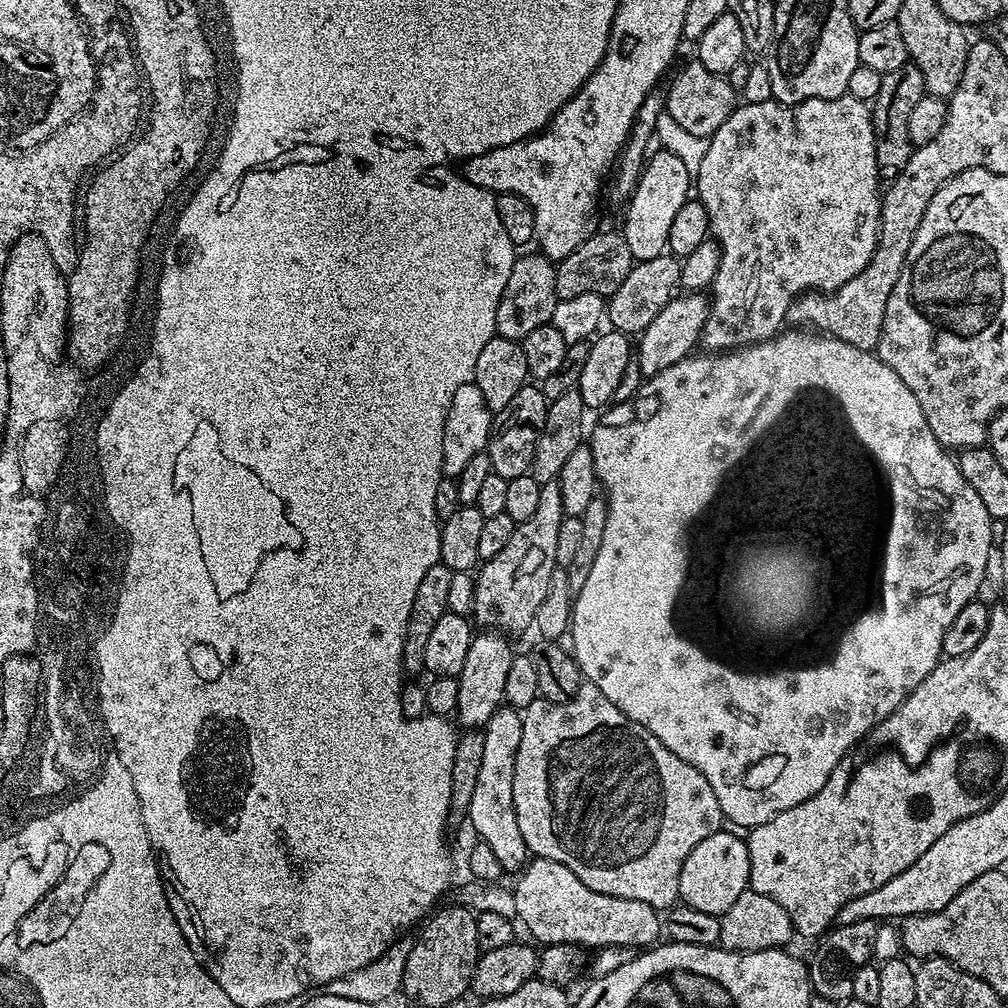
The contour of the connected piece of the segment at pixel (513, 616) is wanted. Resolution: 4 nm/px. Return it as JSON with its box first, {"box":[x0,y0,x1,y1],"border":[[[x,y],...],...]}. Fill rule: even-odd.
{"box":[471,483,565,634],"border":[[[559,483],[541,484],[540,489],[542,495],[534,518],[518,524],[506,550],[494,554],[492,560],[483,561],[475,573],[476,593],[471,619],[477,625],[480,623],[481,629],[501,634],[524,632],[527,628],[529,631],[536,619],[538,606],[542,606],[542,598],[546,598],[550,574],[554,574],[558,566],[558,526],[562,526],[565,515]]]}

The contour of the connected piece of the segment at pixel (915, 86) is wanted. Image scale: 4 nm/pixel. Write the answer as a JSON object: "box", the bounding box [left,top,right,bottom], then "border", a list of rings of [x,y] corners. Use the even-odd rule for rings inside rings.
{"box":[870,63,926,182],"border":[[[914,63],[898,66],[898,70],[890,70],[882,78],[882,90],[878,90],[878,98],[873,100],[870,107],[872,110],[872,125],[876,135],[876,161],[880,171],[880,179],[891,182],[906,170],[906,162],[910,162],[913,146],[910,142],[910,113],[914,111],[914,105],[926,95],[922,70]]]}

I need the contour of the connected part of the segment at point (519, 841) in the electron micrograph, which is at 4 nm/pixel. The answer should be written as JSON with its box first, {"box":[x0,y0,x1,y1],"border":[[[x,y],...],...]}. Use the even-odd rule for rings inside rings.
{"box":[466,706,530,874],"border":[[[502,706],[490,714],[482,731],[482,770],[478,770],[478,786],[474,786],[474,798],[470,798],[466,820],[472,823],[473,830],[480,835],[477,836],[479,843],[490,846],[490,851],[498,857],[498,866],[502,866],[505,873],[516,874],[530,859],[526,838],[522,838],[522,830],[518,826],[518,814],[514,814],[512,781],[512,767],[522,742],[522,715],[511,706]]]}

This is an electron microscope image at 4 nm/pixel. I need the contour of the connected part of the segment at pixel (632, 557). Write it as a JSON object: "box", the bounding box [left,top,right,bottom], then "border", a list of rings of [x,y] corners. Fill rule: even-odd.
{"box":[570,330,994,830],"border":[[[784,330],[784,331],[781,331],[781,332],[780,332],[780,333],[779,333],[779,334],[777,334],[777,335],[775,335],[775,336],[773,336],[773,337],[772,337],[772,339],[770,339],[770,340],[763,340],[763,342],[761,342],[761,344],[749,344],[749,345],[748,345],[748,347],[746,347],[746,348],[737,348],[737,349],[735,349],[735,350],[733,350],[733,351],[730,351],[730,352],[721,352],[721,353],[719,353],[719,354],[703,354],[703,355],[704,355],[704,356],[699,356],[699,354],[693,354],[693,355],[690,355],[690,356],[688,356],[688,357],[686,357],[686,359],[684,359],[684,360],[683,360],[683,361],[682,361],[682,362],[674,362],[674,366],[670,366],[670,370],[669,370],[669,371],[668,371],[668,372],[663,372],[663,374],[661,374],[661,375],[660,375],[660,376],[659,376],[659,377],[658,377],[658,378],[648,378],[648,379],[645,379],[645,380],[644,380],[644,381],[643,381],[643,384],[642,384],[642,394],[637,394],[637,395],[636,395],[636,396],[634,396],[634,397],[632,397],[632,398],[630,398],[630,400],[629,400],[629,401],[626,401],[626,402],[624,402],[624,403],[622,403],[622,404],[615,404],[615,403],[613,403],[613,404],[612,404],[612,405],[611,405],[611,407],[609,407],[609,408],[608,408],[608,409],[607,409],[607,412],[606,412],[606,415],[608,415],[608,417],[606,417],[606,418],[605,418],[605,420],[604,420],[604,421],[602,421],[602,422],[601,422],[601,424],[600,424],[600,425],[598,425],[598,426],[597,426],[597,428],[596,428],[596,429],[594,429],[594,430],[593,430],[593,432],[592,432],[592,429],[591,429],[591,432],[590,432],[590,440],[591,440],[591,436],[592,436],[592,441],[590,441],[590,447],[591,447],[591,449],[592,449],[592,453],[593,453],[593,454],[594,454],[594,470],[595,470],[595,471],[596,471],[596,478],[597,478],[597,481],[599,481],[599,483],[600,483],[600,484],[601,484],[601,485],[602,485],[602,488],[603,488],[603,491],[604,491],[604,492],[605,492],[605,493],[606,493],[606,499],[607,499],[607,502],[608,502],[608,517],[607,517],[607,518],[606,518],[606,531],[605,531],[605,533],[604,533],[604,536],[603,536],[603,538],[602,538],[602,547],[600,547],[600,548],[599,548],[599,550],[598,550],[598,558],[594,558],[594,567],[592,567],[592,568],[591,568],[591,570],[590,570],[590,578],[586,578],[586,586],[582,586],[582,590],[581,590],[581,591],[580,591],[580,592],[577,592],[577,593],[575,593],[575,596],[574,596],[574,603],[573,603],[573,605],[572,605],[572,622],[571,622],[571,625],[570,625],[570,641],[571,641],[571,640],[572,640],[572,646],[571,646],[571,645],[570,645],[570,652],[571,652],[571,654],[572,654],[572,656],[574,656],[574,657],[575,657],[575,659],[576,659],[576,664],[577,664],[577,666],[578,666],[578,667],[579,667],[579,668],[580,668],[580,674],[581,674],[581,677],[583,677],[583,679],[584,679],[584,680],[585,680],[585,681],[587,681],[587,683],[590,683],[590,684],[593,684],[593,685],[594,685],[594,686],[598,686],[598,690],[602,690],[602,694],[606,694],[606,698],[610,698],[610,702],[614,702],[614,706],[618,706],[618,710],[622,710],[622,714],[626,714],[626,718],[630,718],[630,719],[631,719],[631,720],[636,720],[636,721],[637,721],[637,722],[639,722],[639,724],[641,724],[641,726],[642,726],[642,727],[643,727],[643,728],[645,728],[645,729],[646,729],[646,730],[650,730],[650,734],[654,734],[654,738],[658,738],[658,742],[662,742],[662,746],[666,746],[666,750],[670,750],[670,751],[671,751],[671,752],[673,752],[673,753],[674,753],[674,754],[678,754],[678,758],[682,758],[682,762],[690,762],[690,766],[694,766],[694,770],[698,770],[698,774],[702,774],[702,778],[706,778],[706,782],[710,782],[710,790],[714,790],[714,794],[715,794],[715,796],[716,796],[716,797],[717,797],[717,798],[718,798],[718,806],[722,806],[722,814],[723,814],[723,815],[724,815],[724,819],[725,819],[725,821],[727,821],[727,823],[728,823],[728,824],[729,824],[729,825],[732,825],[732,824],[737,824],[737,826],[736,826],[736,825],[732,825],[732,826],[735,826],[735,827],[736,827],[736,828],[737,828],[737,829],[740,829],[740,828],[744,828],[744,829],[740,829],[740,830],[751,830],[751,829],[754,829],[754,828],[757,828],[757,827],[758,827],[758,826],[762,826],[762,822],[770,822],[770,818],[774,818],[774,814],[782,814],[782,810],[790,810],[790,806],[798,806],[798,802],[806,802],[806,798],[814,798],[814,794],[818,794],[818,790],[822,790],[822,786],[826,786],[826,778],[830,778],[830,774],[834,774],[834,766],[838,766],[838,762],[839,762],[839,761],[840,761],[840,760],[841,760],[841,759],[842,759],[842,758],[843,758],[843,757],[844,757],[844,756],[845,756],[845,754],[846,754],[846,753],[848,753],[848,752],[851,752],[851,751],[852,751],[852,749],[853,749],[853,748],[855,748],[855,747],[856,747],[856,745],[857,745],[857,744],[859,744],[859,743],[861,743],[861,741],[863,741],[863,739],[864,739],[864,737],[865,737],[865,736],[867,736],[867,735],[868,735],[868,733],[869,733],[869,732],[871,732],[871,731],[872,731],[872,729],[873,729],[873,728],[875,728],[875,727],[876,727],[876,725],[877,725],[877,724],[879,724],[879,723],[880,723],[880,721],[882,721],[882,720],[885,720],[885,719],[886,719],[886,718],[887,718],[887,717],[888,717],[888,715],[889,715],[889,714],[890,714],[890,713],[892,713],[892,712],[894,712],[894,711],[896,711],[896,707],[898,707],[898,705],[899,705],[899,704],[900,704],[900,703],[902,703],[902,701],[903,701],[903,700],[905,700],[905,698],[907,698],[907,696],[909,696],[909,695],[910,695],[910,694],[911,694],[911,693],[912,693],[912,691],[914,691],[914,690],[915,690],[915,689],[916,689],[916,687],[918,687],[918,685],[920,685],[920,683],[921,683],[921,682],[922,682],[922,678],[926,678],[926,674],[930,674],[930,670],[934,670],[934,666],[935,666],[935,665],[936,665],[936,664],[939,664],[939,663],[940,663],[940,661],[941,661],[941,659],[942,659],[942,653],[940,653],[940,651],[942,651],[942,650],[943,650],[943,648],[944,648],[944,635],[946,635],[946,634],[947,634],[947,632],[948,632],[948,631],[950,631],[950,630],[951,630],[951,628],[952,628],[952,623],[954,623],[954,622],[955,622],[955,620],[956,620],[956,619],[958,619],[958,618],[959,618],[959,616],[960,616],[960,611],[962,611],[962,610],[963,610],[963,608],[964,608],[964,607],[966,607],[966,606],[967,606],[967,604],[968,604],[968,603],[970,603],[970,602],[971,602],[971,600],[972,600],[972,599],[974,599],[974,598],[975,598],[975,596],[976,596],[976,591],[978,591],[978,590],[979,590],[979,588],[980,588],[980,587],[982,587],[982,586],[983,586],[983,584],[984,584],[984,571],[986,571],[986,570],[987,570],[987,568],[988,568],[988,555],[990,555],[990,554],[991,554],[991,552],[992,552],[992,555],[993,555],[993,552],[994,552],[994,536],[993,536],[993,540],[992,540],[992,527],[994,527],[994,521],[993,521],[993,518],[992,518],[992,516],[991,516],[991,515],[990,515],[990,514],[989,514],[989,512],[988,512],[988,511],[987,511],[987,510],[986,510],[986,506],[985,506],[985,504],[984,504],[984,503],[982,503],[982,498],[978,498],[978,493],[977,493],[977,492],[976,492],[976,491],[975,491],[975,490],[974,490],[974,486],[970,486],[970,482],[966,482],[966,478],[962,478],[962,474],[961,474],[961,473],[960,473],[960,466],[959,466],[959,463],[957,463],[957,461],[956,461],[956,460],[955,460],[955,459],[953,459],[953,457],[952,457],[952,460],[951,460],[951,458],[950,458],[950,457],[948,457],[948,456],[951,456],[951,455],[950,455],[950,452],[949,452],[949,449],[946,449],[946,448],[943,448],[943,447],[942,447],[942,446],[941,446],[941,445],[940,445],[940,443],[939,443],[939,442],[938,442],[938,438],[934,438],[934,430],[930,430],[930,426],[929,426],[929,425],[928,425],[928,423],[927,423],[927,422],[926,422],[926,414],[922,414],[922,406],[918,406],[918,398],[914,398],[914,394],[910,394],[910,390],[909,390],[909,389],[908,389],[908,387],[907,387],[907,386],[906,386],[906,382],[902,382],[902,378],[898,378],[898,374],[894,374],[894,370],[890,370],[890,366],[886,366],[886,365],[885,365],[885,364],[884,364],[884,363],[882,363],[882,362],[881,362],[881,360],[880,360],[880,358],[879,358],[879,356],[877,356],[877,355],[875,355],[875,354],[873,354],[873,353],[872,353],[872,352],[863,352],[863,351],[862,351],[862,350],[858,350],[858,349],[857,349],[857,348],[855,348],[855,347],[854,347],[854,346],[850,346],[850,345],[849,345],[849,344],[847,344],[847,343],[846,343],[846,342],[842,342],[842,341],[841,341],[841,340],[835,340],[835,338],[834,338],[834,337],[833,337],[833,336],[825,336],[825,335],[823,335],[823,334],[817,334],[817,333],[816,333],[816,332],[815,332],[815,331],[812,331],[812,330],[788,330],[788,331],[792,331],[792,332],[787,332],[787,330]]]}

